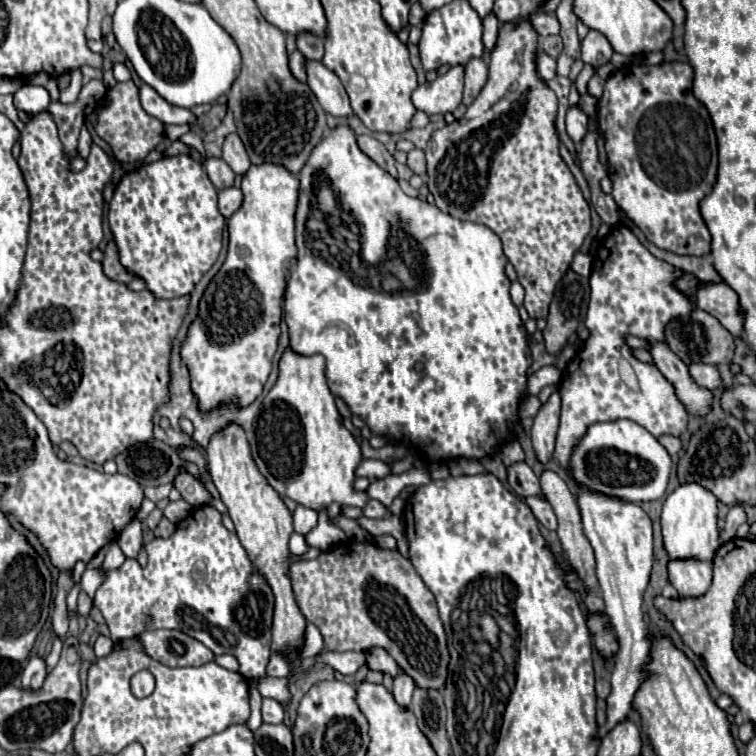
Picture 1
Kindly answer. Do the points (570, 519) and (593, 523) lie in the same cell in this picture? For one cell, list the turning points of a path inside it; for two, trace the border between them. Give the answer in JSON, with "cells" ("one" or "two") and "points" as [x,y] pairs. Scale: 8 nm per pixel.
{"cells":"two","points":[[577,498],[577,504],[581,513],[582,529],[594,550],[595,572],[604,602]]}

